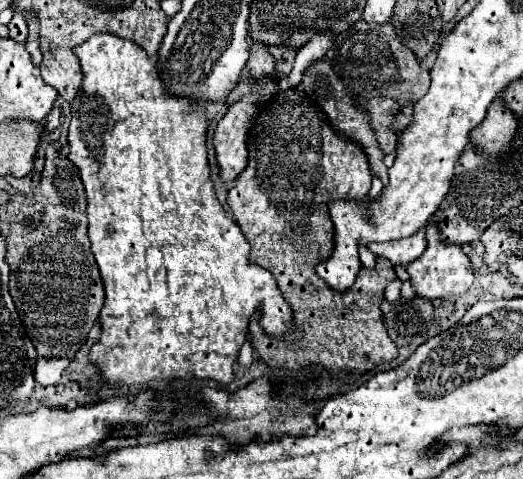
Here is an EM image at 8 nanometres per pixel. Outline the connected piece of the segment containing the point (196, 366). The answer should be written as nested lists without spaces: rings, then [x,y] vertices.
[[[99,33],[89,37],[85,43],[77,45],[73,53],[79,57],[81,69],[83,69],[83,83],[77,93],[77,97],[71,103],[71,125],[69,125],[69,159],[79,169],[79,177],[83,181],[85,193],[87,193],[87,219],[89,219],[89,241],[91,251],[101,265],[101,279],[105,287],[105,305],[101,309],[99,321],[101,321],[101,337],[99,343],[91,347],[91,361],[101,369],[101,375],[109,383],[125,383],[125,385],[147,385],[149,381],[169,381],[169,379],[215,379],[221,385],[229,385],[233,381],[233,365],[237,361],[239,349],[247,337],[247,325],[251,315],[259,309],[261,311],[261,327],[267,333],[285,337],[285,339],[297,339],[301,337],[299,331],[295,331],[291,323],[293,311],[289,305],[285,305],[285,299],[275,283],[275,279],[269,275],[267,269],[261,269],[257,265],[249,265],[249,243],[245,241],[241,229],[235,225],[233,219],[229,219],[221,207],[221,203],[215,197],[215,189],[211,183],[209,173],[209,161],[207,161],[207,113],[203,105],[193,105],[193,101],[185,97],[171,97],[171,93],[165,93],[165,85],[157,73],[157,55],[147,55],[141,47],[137,47],[131,39],[121,39],[117,35]]]

